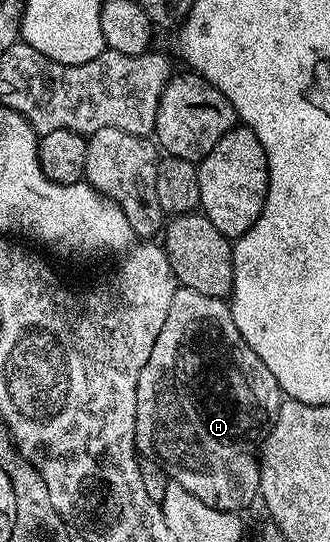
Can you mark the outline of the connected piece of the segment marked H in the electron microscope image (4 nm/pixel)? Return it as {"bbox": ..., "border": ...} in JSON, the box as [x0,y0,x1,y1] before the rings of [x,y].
{"bbox":[135,288,281,513],"border":[[[176,288],[173,295],[173,307],[169,307],[169,315],[165,315],[165,324],[161,327],[161,335],[157,335],[157,343],[153,343],[153,351],[149,351],[149,363],[145,363],[145,367],[141,367],[141,375],[137,379],[137,427],[135,428],[135,447],[136,450],[144,458],[159,462],[159,466],[166,471],[168,478],[175,481],[181,487],[185,487],[185,491],[189,491],[189,495],[197,495],[197,499],[201,499],[201,503],[209,503],[209,507],[217,507],[221,511],[229,511],[230,513],[239,513],[243,511],[246,505],[256,504],[259,497],[259,458],[257,456],[257,442],[271,429],[271,424],[277,419],[277,411],[281,404],[281,390],[277,379],[273,379],[273,371],[269,371],[269,367],[265,367],[265,363],[261,363],[261,359],[257,359],[257,351],[253,351],[253,347],[249,347],[249,343],[245,343],[245,339],[241,335],[241,331],[237,331],[237,323],[233,323],[233,315],[231,314],[230,304],[222,297],[210,297],[209,295],[201,295],[198,291]]]}

